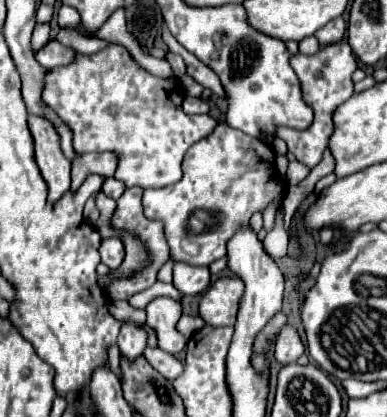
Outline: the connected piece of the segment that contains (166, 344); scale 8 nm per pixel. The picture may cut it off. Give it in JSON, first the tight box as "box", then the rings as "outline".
{"box":[145,296,187,354],"outline":[[[163,296],[149,302],[145,312],[145,324],[151,326],[157,336],[157,348],[169,354],[179,354],[187,344],[187,338],[177,330],[177,320],[181,318],[181,304],[173,298]]]}

